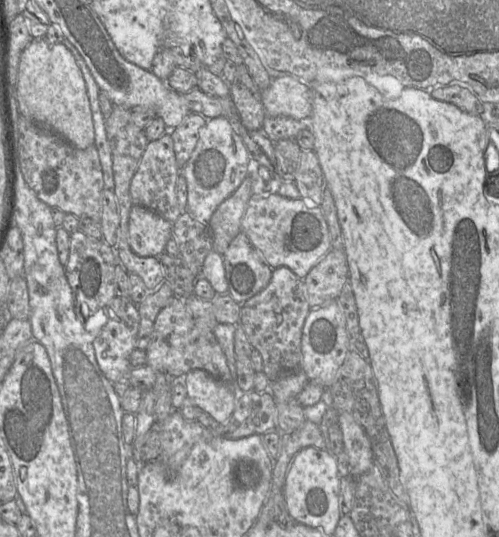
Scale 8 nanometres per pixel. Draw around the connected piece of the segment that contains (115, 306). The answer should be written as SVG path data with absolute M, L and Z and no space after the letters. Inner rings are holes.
M114 297L105 307L99 309L84 324L94 339L96 360L105 377L112 383L132 369L130 355L136 349L137 334L140 325L138 306L131 298Z

